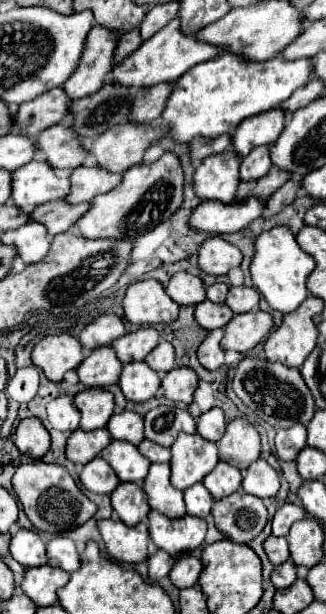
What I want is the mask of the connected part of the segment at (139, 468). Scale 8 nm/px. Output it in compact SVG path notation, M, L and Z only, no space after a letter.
M115 439L105 447L105 451L101 451L101 457L113 467L113 471L121 481L131 483L141 483L151 465L145 457L141 457L135 445Z

